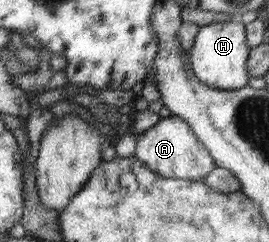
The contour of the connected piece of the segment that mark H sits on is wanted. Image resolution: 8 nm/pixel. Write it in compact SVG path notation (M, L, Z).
M235 18L199 27L192 51L190 51L189 61L202 83L206 83L212 89L234 91L234 89L248 86L249 75L246 70L246 61L248 61L250 49L245 34L245 25L239 18Z

